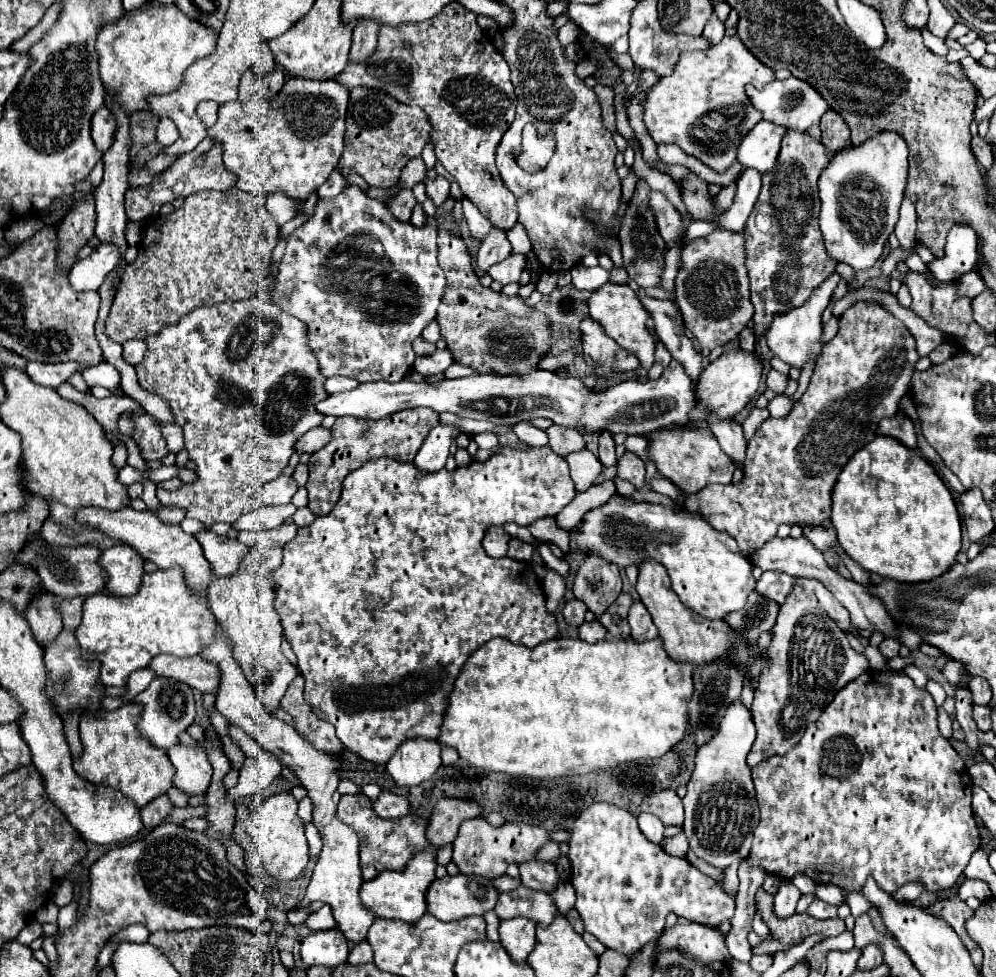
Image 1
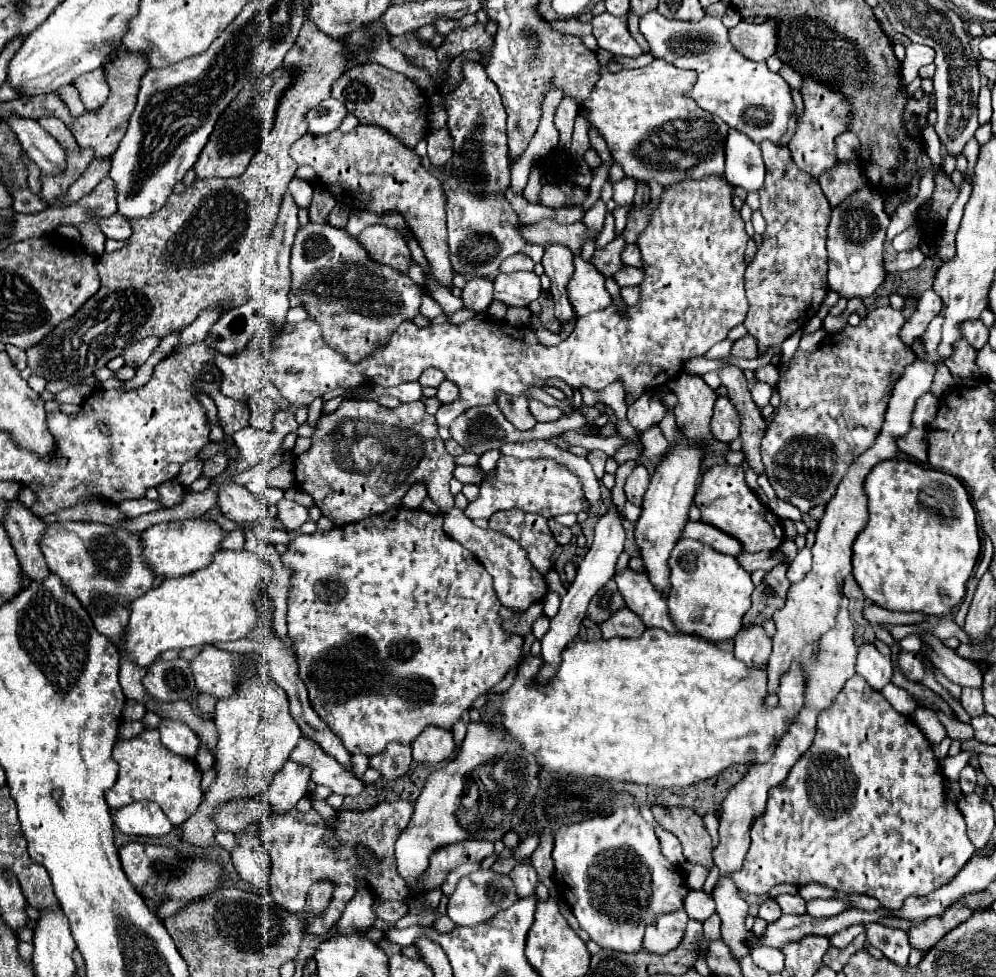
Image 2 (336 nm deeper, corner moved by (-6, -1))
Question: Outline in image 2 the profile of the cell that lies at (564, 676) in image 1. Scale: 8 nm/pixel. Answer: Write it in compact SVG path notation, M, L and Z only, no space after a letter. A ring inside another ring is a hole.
M646 629L642 637L638 639L596 639L596 641L578 641L570 643L562 651L562 663L556 671L556 675L546 681L538 683L538 673L542 667L542 657L526 657L518 665L518 673L514 677L514 683L508 691L504 693L488 693L486 695L486 705L498 705L498 711L494 715L496 725L500 725L512 739L524 747L524 751L532 753L536 761L540 763L542 769L546 771L558 771L558 773L568 773L574 777L600 777L600 779L614 779L614 781L626 781L626 783L640 783L640 785L654 785L654 787L686 787L694 785L702 779L718 775L722 769L734 765L734 763L766 763L778 739L786 733L788 723L798 715L802 703L804 703L804 673L802 669L794 663L790 671L782 677L778 697L780 705L776 709L766 709L764 707L764 697L766 697L766 671L748 671L742 661L738 661L732 653L722 651L714 647L712 643L694 637L694 635L668 635L664 629Z

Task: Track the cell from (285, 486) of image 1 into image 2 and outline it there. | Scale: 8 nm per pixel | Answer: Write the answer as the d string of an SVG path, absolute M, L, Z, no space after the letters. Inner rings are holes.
M280 499L276 507L278 507L278 519L284 523L286 529L296 531L302 523L308 521L308 509L298 505L298 503L294 503L294 501Z

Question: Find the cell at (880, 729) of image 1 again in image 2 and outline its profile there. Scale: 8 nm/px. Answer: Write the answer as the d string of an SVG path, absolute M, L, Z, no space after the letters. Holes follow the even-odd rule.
M854 675L852 679L848 679L844 689L840 691L834 705L824 709L824 713L818 715L816 737L814 737L812 747L792 767L786 781L770 791L764 815L760 815L752 825L752 845L748 849L744 865L742 865L740 871L732 873L732 881L736 883L738 891L754 893L754 895L766 895L772 887L782 885L782 883L792 883L792 885L798 885L798 887L808 885L808 883L820 883L820 885L826 885L834 891L862 893L862 895L874 897L874 899L880 901L882 907L896 911L896 907L900 907L900 903L904 903L904 899L930 895L932 891L936 891L944 883L950 883L954 879L956 871L960 871L960 867L964 867L964 863L974 853L976 853L976 847L972 847L972 843L966 835L964 815L960 815L958 805L948 797L946 777L940 769L940 763L934 757L934 749L932 749L932 743L928 741L928 737L920 731L920 727L912 721L912 717L898 713L884 699L884 695L880 691L872 691L872 687L868 687L868 683L864 683L864 679L860 679L860 675Z

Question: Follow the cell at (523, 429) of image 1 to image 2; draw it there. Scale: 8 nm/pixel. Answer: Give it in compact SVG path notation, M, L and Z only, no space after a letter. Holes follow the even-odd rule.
M442 381L442 385L438 387L438 393L436 393L436 397L442 403L456 401L456 395L460 395L460 391L456 391L456 383L448 383L448 381Z

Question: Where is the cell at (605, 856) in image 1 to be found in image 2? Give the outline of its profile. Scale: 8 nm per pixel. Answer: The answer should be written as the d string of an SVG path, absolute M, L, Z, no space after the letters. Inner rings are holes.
M620 807L606 817L594 817L560 827L554 835L552 859L556 865L556 885L564 899L570 903L580 927L590 935L592 941L596 941L602 949L608 951L640 951L644 927L660 915L684 909L684 899L690 893L680 867L670 863L660 853L658 837L654 835L652 827L642 819L636 807Z

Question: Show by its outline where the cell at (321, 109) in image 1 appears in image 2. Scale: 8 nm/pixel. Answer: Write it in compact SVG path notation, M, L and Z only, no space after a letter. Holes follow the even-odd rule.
M334 97L324 99L324 103L320 103L318 107L314 107L314 109L308 111L308 115L306 115L308 131L312 135L332 133L334 129L340 127L340 123L344 121L346 115L348 115L348 109L344 107L344 103L340 103Z

